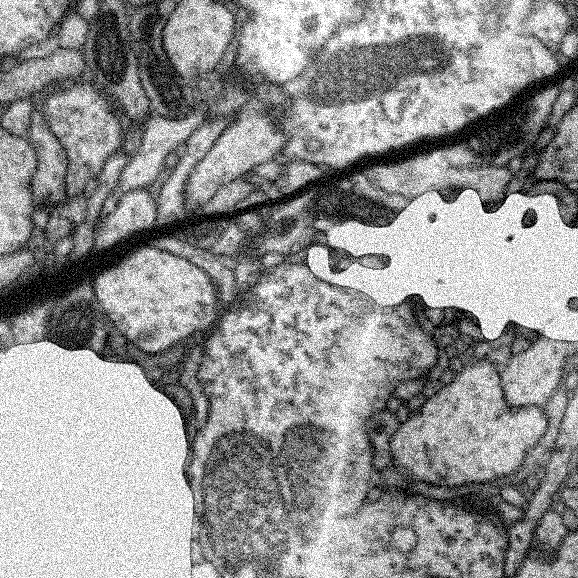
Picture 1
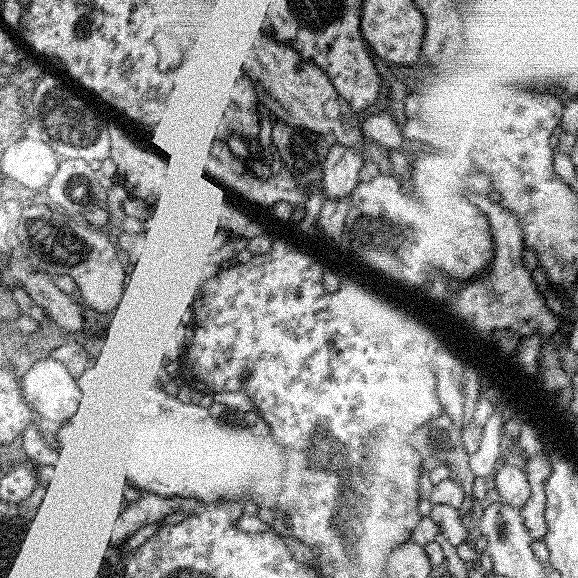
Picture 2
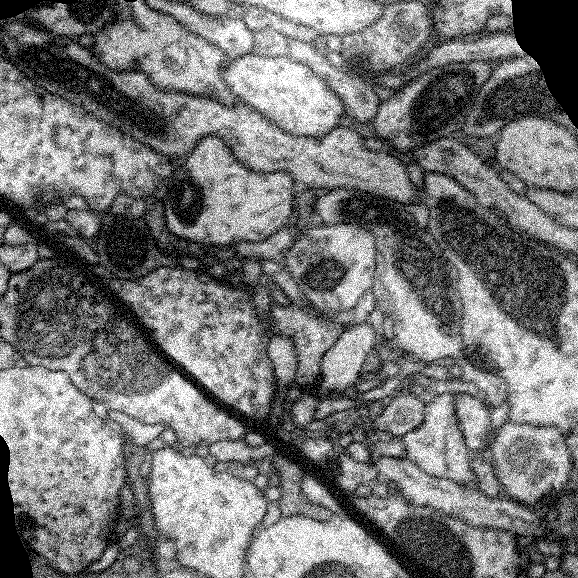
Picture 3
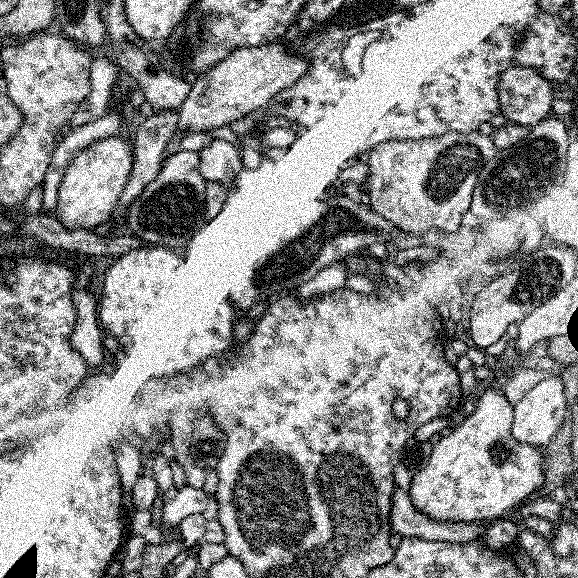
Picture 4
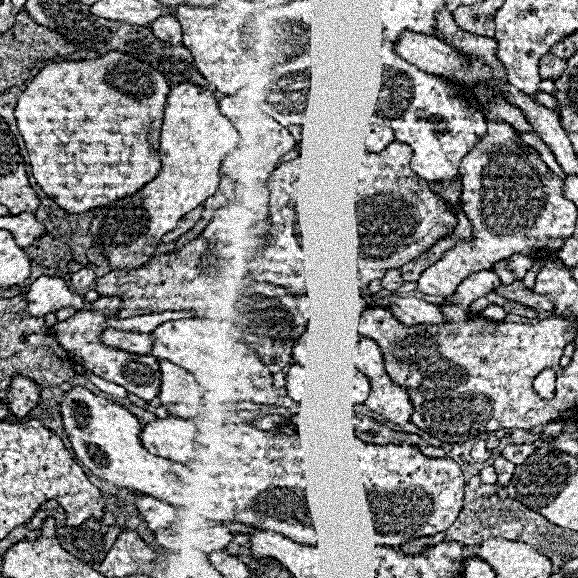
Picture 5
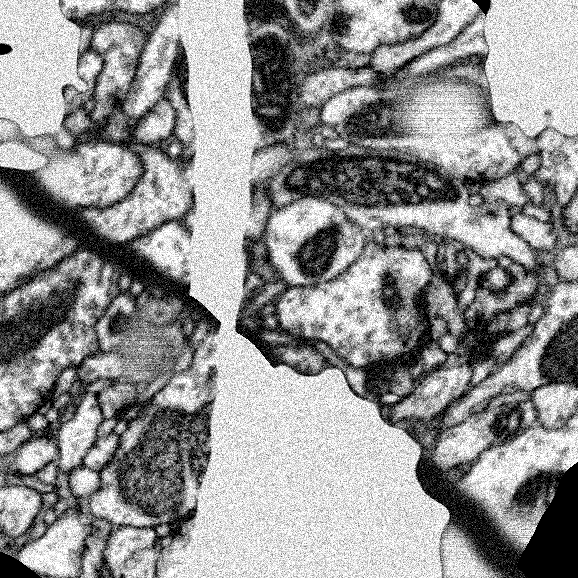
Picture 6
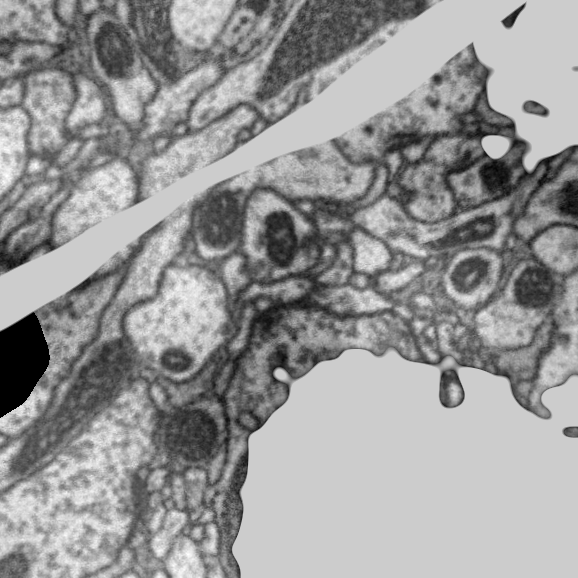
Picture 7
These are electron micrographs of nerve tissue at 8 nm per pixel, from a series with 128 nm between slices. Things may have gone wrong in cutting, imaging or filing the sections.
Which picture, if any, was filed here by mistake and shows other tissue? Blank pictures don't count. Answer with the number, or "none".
5

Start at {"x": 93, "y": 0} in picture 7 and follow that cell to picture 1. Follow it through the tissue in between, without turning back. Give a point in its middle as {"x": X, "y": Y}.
{"x": 88, "y": 5}

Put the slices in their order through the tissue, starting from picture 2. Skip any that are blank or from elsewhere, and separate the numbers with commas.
2, 4, 1, 7, 3, 6

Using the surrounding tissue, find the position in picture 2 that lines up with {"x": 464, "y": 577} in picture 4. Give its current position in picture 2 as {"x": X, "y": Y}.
{"x": 178, "y": 549}

